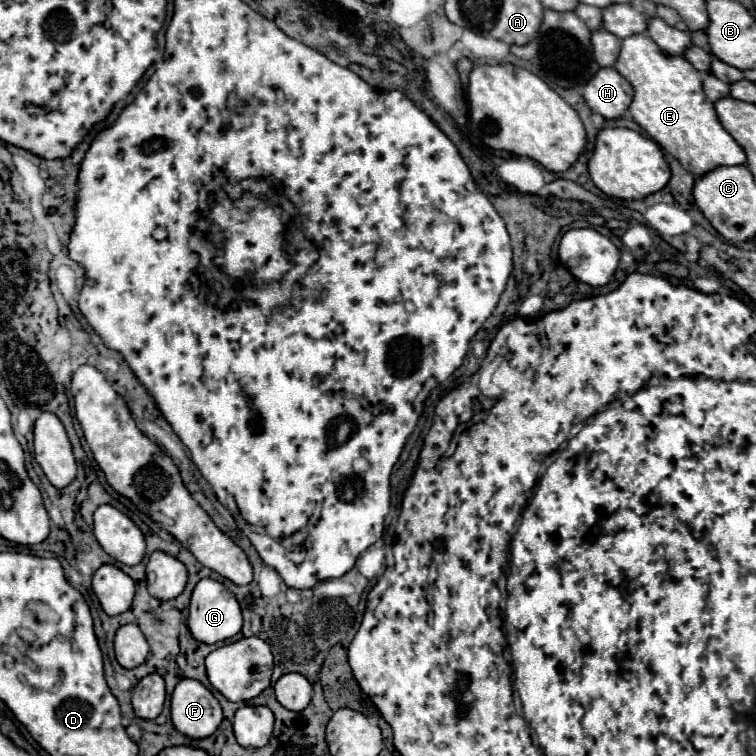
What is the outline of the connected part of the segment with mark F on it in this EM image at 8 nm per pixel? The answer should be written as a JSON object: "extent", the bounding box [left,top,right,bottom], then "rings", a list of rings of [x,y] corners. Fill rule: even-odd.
{"extent":[170,680,222,740],"rings":[[[196,680],[178,682],[170,698],[170,718],[178,732],[200,740],[216,732],[222,722],[222,708],[208,688]]]}

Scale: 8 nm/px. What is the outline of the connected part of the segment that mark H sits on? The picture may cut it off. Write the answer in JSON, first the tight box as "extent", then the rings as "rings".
{"extent":[584,66,632,120],"rings":[[[612,66],[600,68],[584,86],[584,100],[592,112],[606,120],[618,118],[626,112],[632,100],[632,86]]]}

